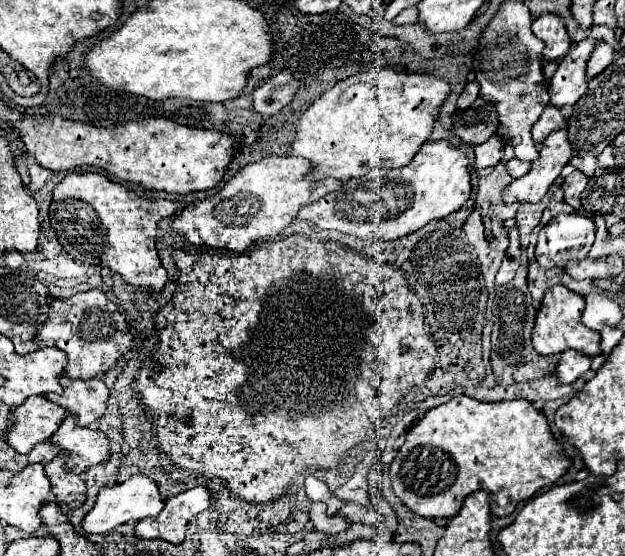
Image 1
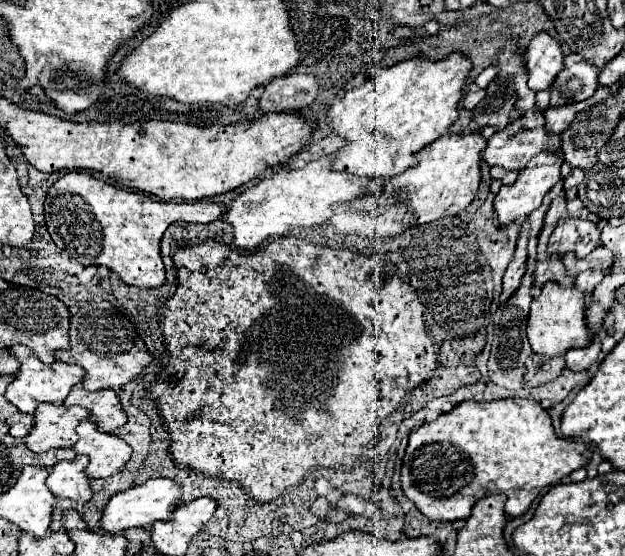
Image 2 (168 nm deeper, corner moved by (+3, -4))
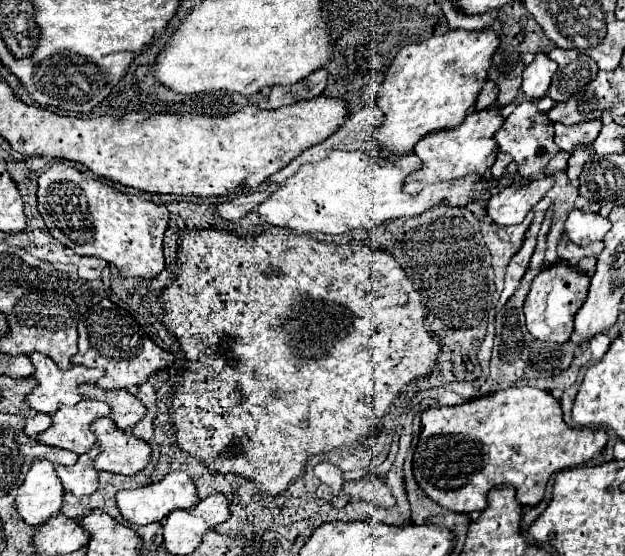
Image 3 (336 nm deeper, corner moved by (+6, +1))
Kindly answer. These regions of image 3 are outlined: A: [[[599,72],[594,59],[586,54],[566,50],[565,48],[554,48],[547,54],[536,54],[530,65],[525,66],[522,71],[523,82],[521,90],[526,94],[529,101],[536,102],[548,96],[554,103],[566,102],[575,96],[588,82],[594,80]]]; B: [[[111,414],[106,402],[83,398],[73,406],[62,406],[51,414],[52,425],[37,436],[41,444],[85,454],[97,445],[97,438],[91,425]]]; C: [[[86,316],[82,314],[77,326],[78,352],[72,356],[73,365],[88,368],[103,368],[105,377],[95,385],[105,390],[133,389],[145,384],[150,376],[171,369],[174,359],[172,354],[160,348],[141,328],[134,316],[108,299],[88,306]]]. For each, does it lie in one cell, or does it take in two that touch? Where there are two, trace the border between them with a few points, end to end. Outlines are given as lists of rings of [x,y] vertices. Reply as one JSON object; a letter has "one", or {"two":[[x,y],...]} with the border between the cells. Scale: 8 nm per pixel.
{"A":{"two":[[548,55],[557,68],[551,76],[547,95]]},"B":"one","C":"one"}

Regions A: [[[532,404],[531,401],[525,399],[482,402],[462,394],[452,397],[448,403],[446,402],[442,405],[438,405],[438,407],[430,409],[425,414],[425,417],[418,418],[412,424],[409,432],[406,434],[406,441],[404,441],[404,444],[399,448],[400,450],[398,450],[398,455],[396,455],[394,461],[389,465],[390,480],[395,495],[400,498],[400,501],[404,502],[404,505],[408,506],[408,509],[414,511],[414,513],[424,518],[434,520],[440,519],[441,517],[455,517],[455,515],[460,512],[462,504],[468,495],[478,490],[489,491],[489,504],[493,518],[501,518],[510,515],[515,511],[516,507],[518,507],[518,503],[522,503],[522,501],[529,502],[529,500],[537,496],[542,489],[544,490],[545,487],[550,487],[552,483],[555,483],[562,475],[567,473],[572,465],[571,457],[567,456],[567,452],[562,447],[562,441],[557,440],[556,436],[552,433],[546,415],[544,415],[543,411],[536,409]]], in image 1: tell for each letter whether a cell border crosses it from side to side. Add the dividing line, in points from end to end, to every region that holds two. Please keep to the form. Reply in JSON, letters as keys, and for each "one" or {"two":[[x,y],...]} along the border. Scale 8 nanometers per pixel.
{"A":"one"}

